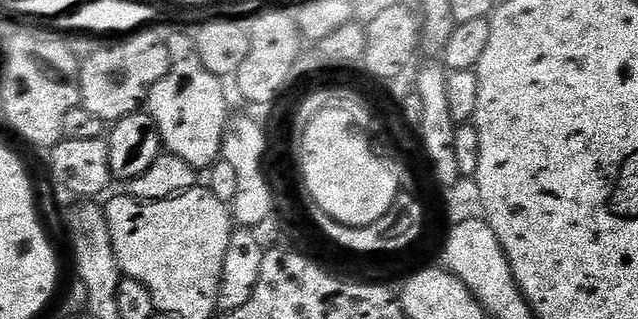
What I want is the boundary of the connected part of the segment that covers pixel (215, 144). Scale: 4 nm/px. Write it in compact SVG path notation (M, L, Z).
M188 49L186 50L181 50L178 54L176 51L175 57L169 63L168 72L150 88L147 113L157 130L157 135L161 137L162 147L168 153L194 168L208 168L218 161L221 152L221 138L225 134L227 125L225 90L221 87L222 79L218 75L207 72L207 68L202 66Z

